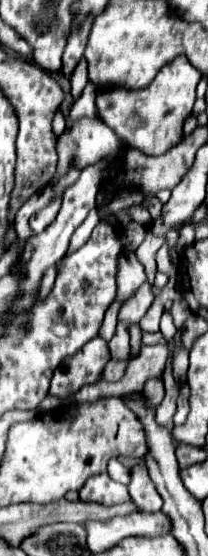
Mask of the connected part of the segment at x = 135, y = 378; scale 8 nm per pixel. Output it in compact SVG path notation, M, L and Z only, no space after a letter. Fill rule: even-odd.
M142 345L140 353L128 361L124 376L116 382L100 381L83 386L77 393L77 402L93 403L100 397L111 395L124 396L130 393L142 393L146 379L162 379L168 361L166 345Z

